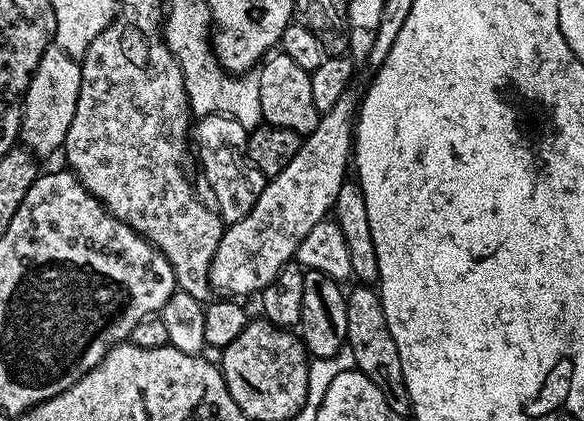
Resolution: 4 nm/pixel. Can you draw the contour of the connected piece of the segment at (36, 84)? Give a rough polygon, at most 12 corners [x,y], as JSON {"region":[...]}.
{"region":[[47,47],[23,98],[22,146],[39,157],[67,140],[80,60]]}

